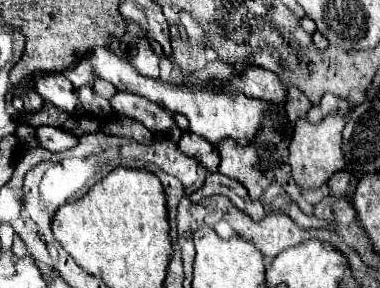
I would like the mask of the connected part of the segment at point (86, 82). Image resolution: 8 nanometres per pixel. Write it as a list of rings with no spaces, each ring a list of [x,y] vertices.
[[[80,60],[78,64],[74,64],[74,68],[68,68],[64,72],[64,76],[72,82],[74,88],[80,88],[80,86],[90,86],[98,76],[96,72],[92,70],[92,64],[88,64],[86,60]]]

